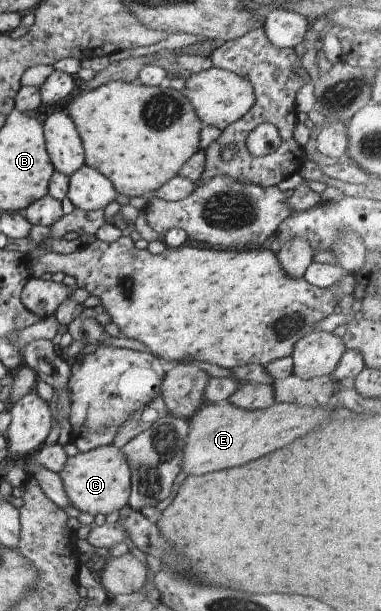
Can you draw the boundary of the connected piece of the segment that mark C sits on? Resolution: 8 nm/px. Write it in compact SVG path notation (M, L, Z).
M113 443L69 456L58 474L69 503L77 512L106 516L127 507L132 490L130 467L123 450Z

